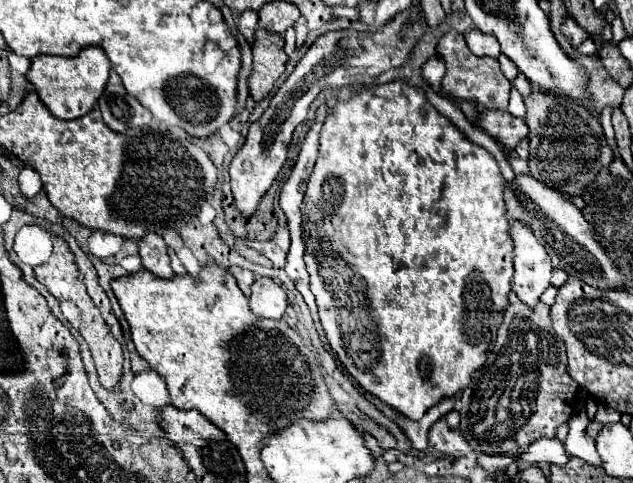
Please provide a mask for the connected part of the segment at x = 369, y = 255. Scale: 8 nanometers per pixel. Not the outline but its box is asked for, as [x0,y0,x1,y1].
[301,80,513,420]

